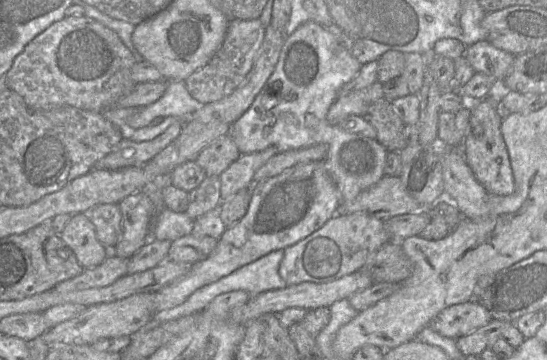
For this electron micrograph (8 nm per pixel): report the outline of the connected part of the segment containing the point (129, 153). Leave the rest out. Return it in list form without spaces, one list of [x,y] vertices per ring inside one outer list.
[[[175,119],[163,134],[151,141],[134,142],[122,139],[115,149],[94,165],[93,170],[118,170],[145,164],[179,136],[186,119]]]

